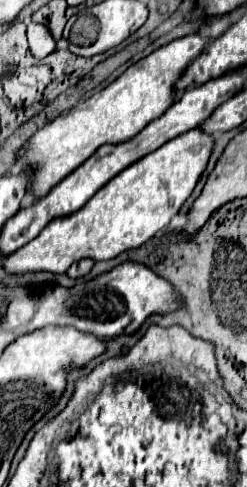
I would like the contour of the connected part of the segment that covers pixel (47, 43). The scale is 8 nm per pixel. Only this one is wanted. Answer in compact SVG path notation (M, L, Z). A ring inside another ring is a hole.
M30 23L28 25L28 43L30 43L30 51L34 57L42 59L46 57L48 53L52 53L56 49L56 41L52 39L50 31L46 25L40 25L40 23Z

